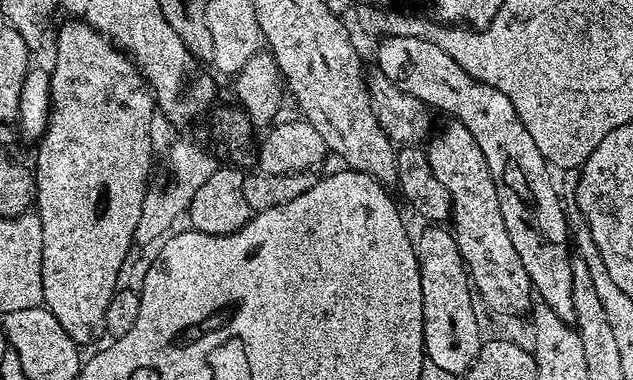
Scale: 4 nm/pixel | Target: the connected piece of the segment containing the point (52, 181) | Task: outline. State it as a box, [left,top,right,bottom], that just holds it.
[34,22,157,346]

